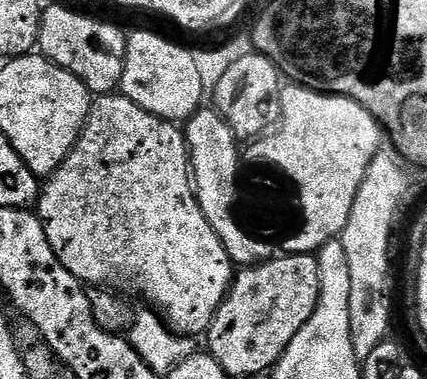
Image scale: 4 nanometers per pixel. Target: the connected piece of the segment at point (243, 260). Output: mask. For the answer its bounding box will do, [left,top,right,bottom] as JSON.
[183,106,277,268]

